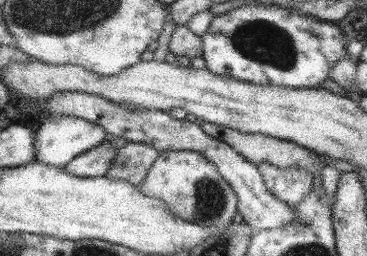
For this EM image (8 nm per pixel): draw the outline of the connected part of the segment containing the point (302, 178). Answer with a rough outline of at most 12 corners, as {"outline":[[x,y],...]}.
{"outline":[[256,167],[270,194],[290,208],[313,186],[302,167]]}

